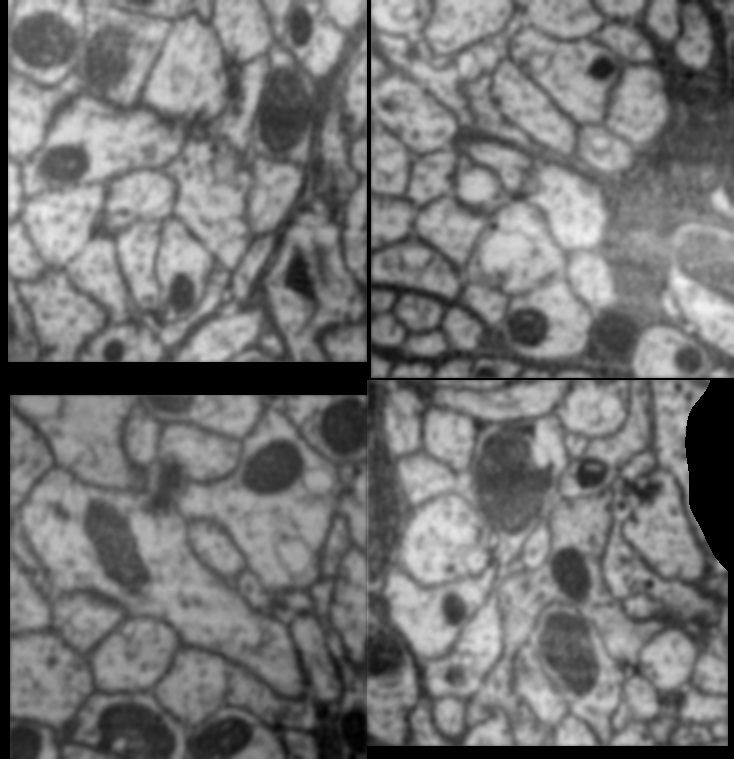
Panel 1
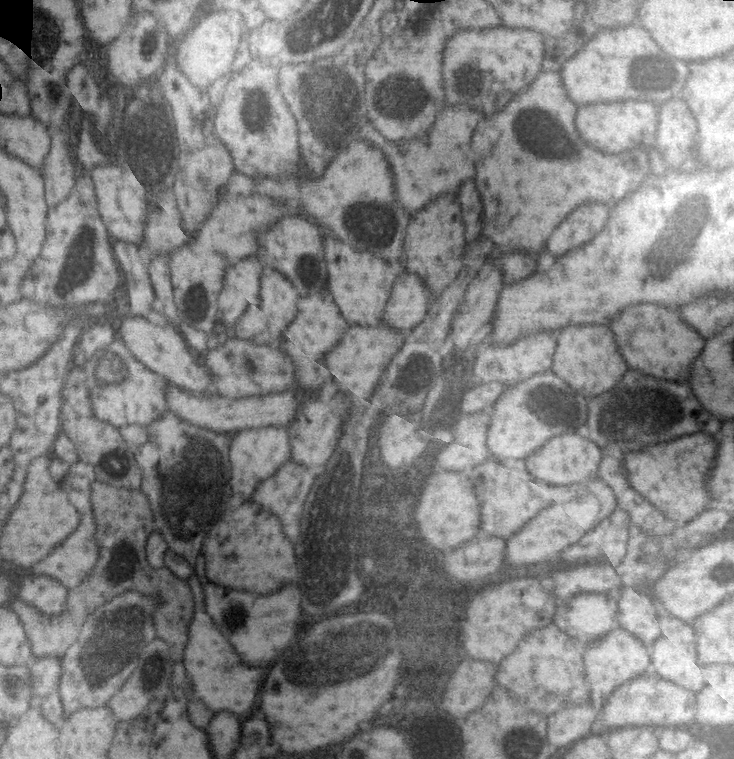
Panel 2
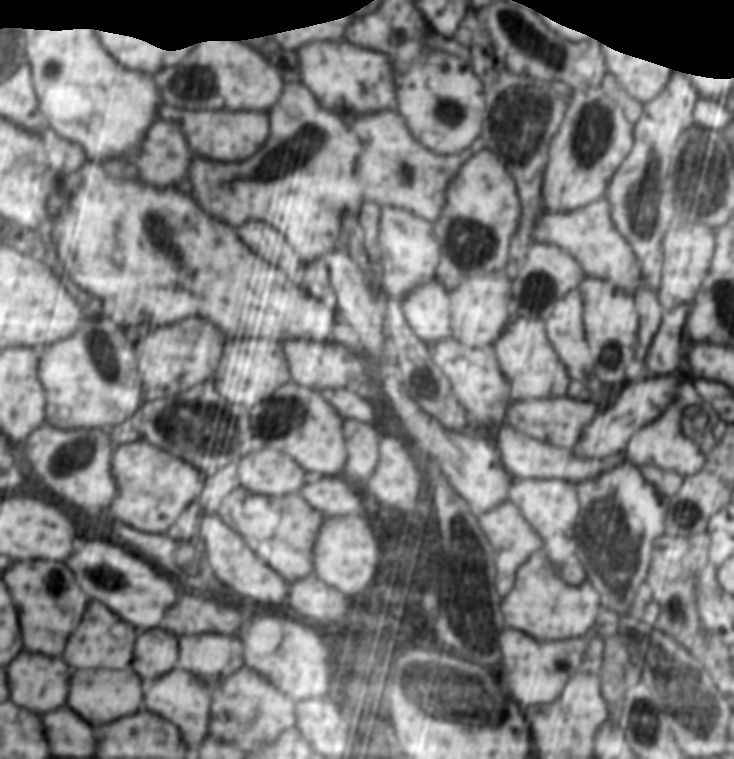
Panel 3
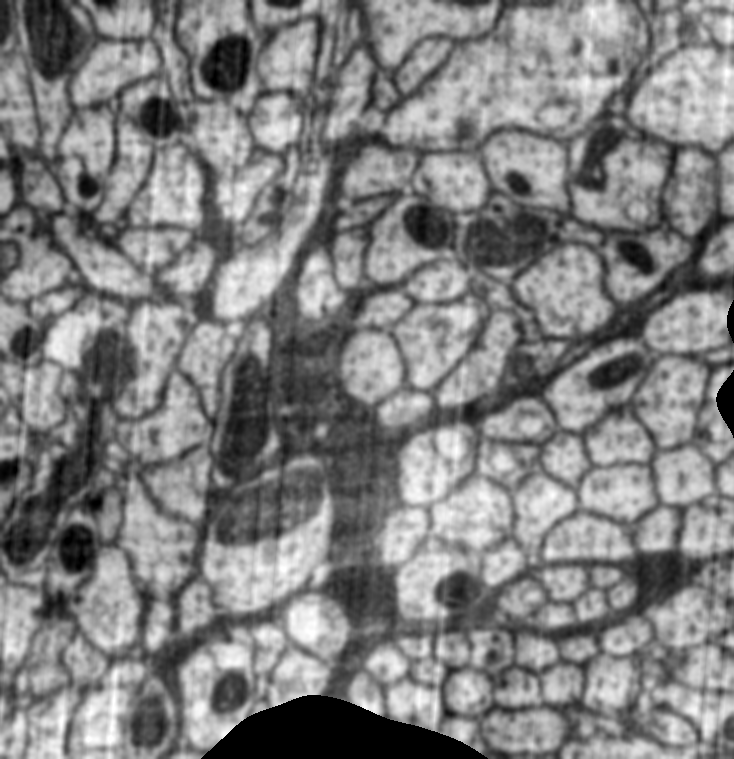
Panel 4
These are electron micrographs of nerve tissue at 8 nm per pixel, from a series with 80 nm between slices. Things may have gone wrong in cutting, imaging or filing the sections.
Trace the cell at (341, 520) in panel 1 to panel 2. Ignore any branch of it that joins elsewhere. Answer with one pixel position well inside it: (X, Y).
(469, 206)

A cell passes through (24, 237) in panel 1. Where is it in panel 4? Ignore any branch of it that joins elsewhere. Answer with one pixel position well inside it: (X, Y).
(276, 122)

